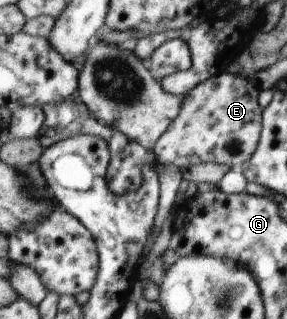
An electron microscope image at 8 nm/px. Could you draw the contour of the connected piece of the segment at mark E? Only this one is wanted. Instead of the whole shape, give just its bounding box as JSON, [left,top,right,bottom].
[151,72,262,171]

